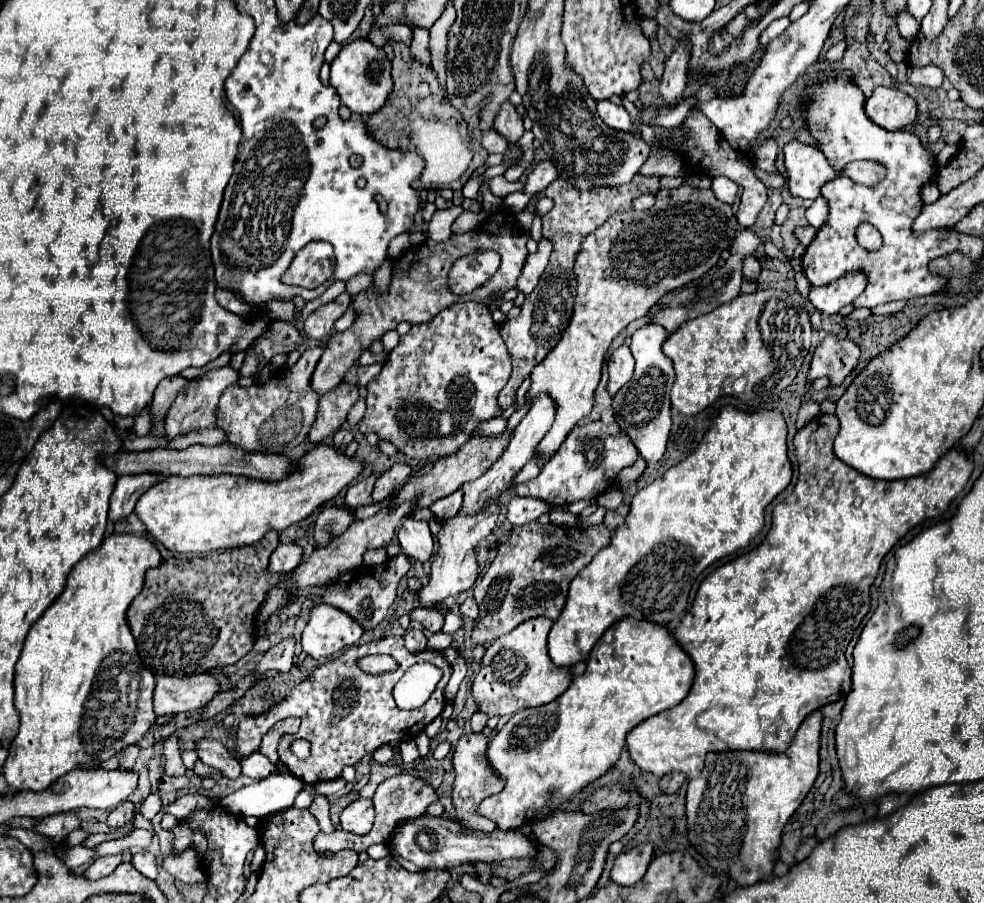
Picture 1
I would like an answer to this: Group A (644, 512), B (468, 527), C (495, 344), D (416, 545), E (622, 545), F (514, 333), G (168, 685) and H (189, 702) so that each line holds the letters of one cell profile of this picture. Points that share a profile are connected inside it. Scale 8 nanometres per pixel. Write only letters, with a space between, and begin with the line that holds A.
A E
B
C
D
F
G H

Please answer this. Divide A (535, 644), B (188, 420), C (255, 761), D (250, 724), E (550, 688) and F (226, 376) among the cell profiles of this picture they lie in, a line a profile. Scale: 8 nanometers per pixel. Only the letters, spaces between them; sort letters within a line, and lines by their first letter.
A E
B F
C
D

